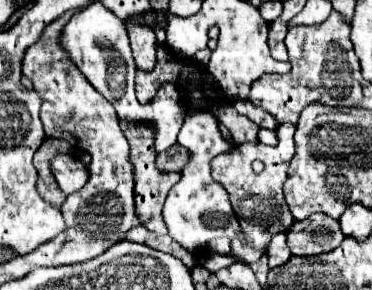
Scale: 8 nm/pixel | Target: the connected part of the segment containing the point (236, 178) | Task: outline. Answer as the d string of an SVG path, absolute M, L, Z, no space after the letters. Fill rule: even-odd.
M280 124L276 134L280 140L278 146L264 146L260 142L258 144L242 144L242 146L236 146L232 152L220 154L212 160L212 176L230 194L234 214L240 222L242 238L232 240L232 256L212 254L212 258L210 258L212 266L208 266L208 258L202 260L202 266L208 268L210 272L218 272L220 268L230 266L238 260L246 262L246 264L260 260L266 254L266 246L270 244L270 238L274 238L274 234L288 234L290 226L294 224L294 218L292 218L290 208L286 206L286 200L282 194L288 164L296 154L294 124ZM254 160L262 160L262 164L264 164L262 172L252 170Z

